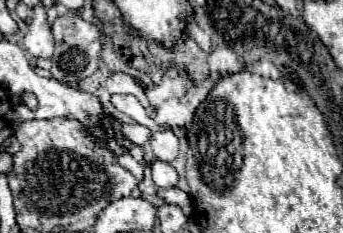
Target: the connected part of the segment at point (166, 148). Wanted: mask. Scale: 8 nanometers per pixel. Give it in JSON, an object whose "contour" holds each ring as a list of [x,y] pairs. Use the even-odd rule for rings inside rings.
{"contour":[[[157,131],[149,139],[149,147],[157,159],[173,161],[179,153],[179,139],[173,131]]]}

